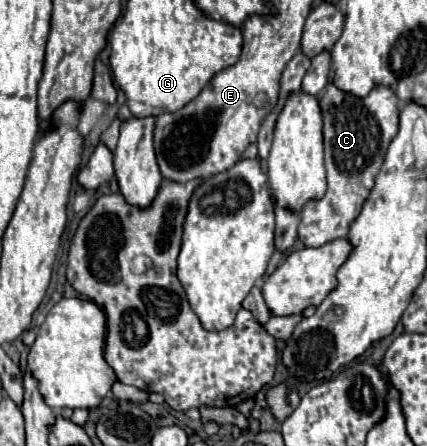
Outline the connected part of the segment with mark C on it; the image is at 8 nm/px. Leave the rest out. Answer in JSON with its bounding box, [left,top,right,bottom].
[299,82,399,246]

